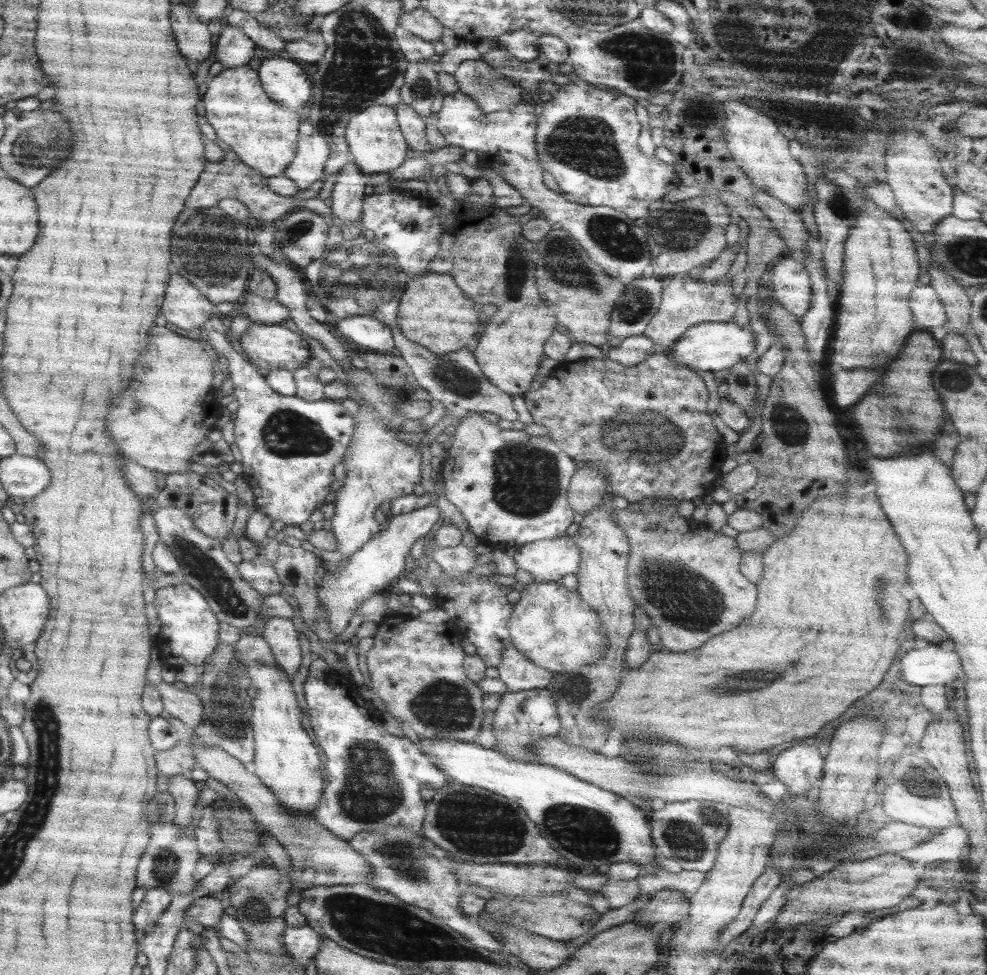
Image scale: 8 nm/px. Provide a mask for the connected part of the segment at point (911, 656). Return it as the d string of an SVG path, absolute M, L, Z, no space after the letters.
M924 644L906 652L900 658L902 680L913 686L950 684L962 677L960 657L955 650L946 650L936 644Z

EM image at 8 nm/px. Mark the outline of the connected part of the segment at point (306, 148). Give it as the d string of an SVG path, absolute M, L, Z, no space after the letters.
M308 109L300 111L300 115L296 154L284 174L303 191L323 177L330 148L324 136L311 123Z

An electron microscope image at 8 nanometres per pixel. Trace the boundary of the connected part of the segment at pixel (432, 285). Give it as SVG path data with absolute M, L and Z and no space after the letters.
M428 272L409 279L405 288L397 308L397 324L408 340L441 355L466 347L468 340L478 332L480 320L474 302L464 296L452 275Z

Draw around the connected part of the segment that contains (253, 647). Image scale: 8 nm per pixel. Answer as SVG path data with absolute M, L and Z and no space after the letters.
M253 632L242 633L240 639L233 646L236 658L247 670L252 686L256 686L256 697L252 699L251 727L255 740L255 755L252 762L254 774L276 795L276 798L287 808L287 811L296 815L312 815L311 812L319 801L323 791L324 778L322 777L322 754L316 748L316 742L312 741L310 734L302 725L302 711L296 701L296 694L292 688L292 679L286 676L280 667L277 667L274 655L269 644L262 636Z

